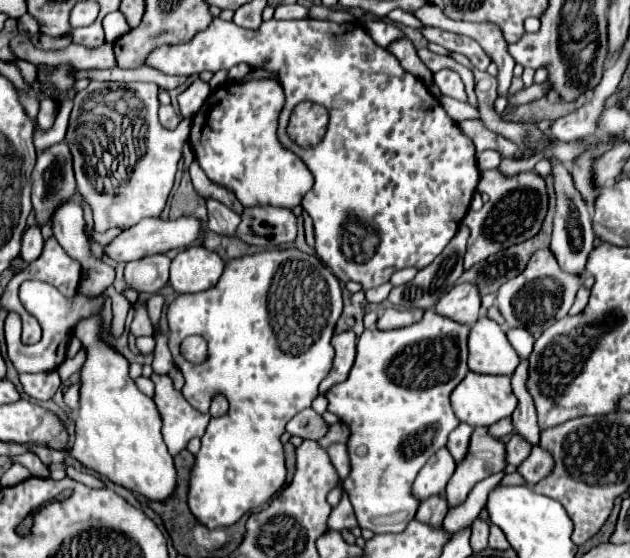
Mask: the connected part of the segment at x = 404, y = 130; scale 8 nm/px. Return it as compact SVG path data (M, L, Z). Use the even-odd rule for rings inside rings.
M213 18L211 22L211 28L199 32L195 38L191 38L189 42L183 42L183 44L175 44L175 46L159 46L157 50L153 50L147 60L145 60L145 66L151 66L163 74L171 74L171 76L193 76L193 74L199 74L203 70L209 70L209 72L219 72L219 70L229 70L231 66L235 64L249 64L249 66L255 66L255 68L263 68L263 70L269 70L269 72L275 72L281 80L281 86L285 90L285 108L279 116L279 140L285 148L293 150L307 166L309 170L313 172L315 176L315 184L313 188L303 196L301 200L301 206L309 212L309 216L313 218L313 228L315 228L315 254L323 260L323 264L327 264L331 268L331 272L337 276L337 280L341 284L353 280L353 282L359 282L363 286L363 290L369 290L369 288L377 288L385 282L389 282L391 274L401 270L401 268L425 268L429 266L441 252L443 248L449 244L449 240L455 236L463 216L467 214L469 206L471 206L471 198L473 198L473 192L477 188L477 182L479 182L479 168L477 168L477 158L475 158L475 144L473 140L459 128L457 122L453 122L447 112L443 110L441 102L427 90L427 86L423 84L421 78L413 76L411 72L403 70L399 60L385 48L377 46L371 36L365 32L365 28L357 22L349 22L349 24L335 24L335 22L329 22L329 20L311 20L311 18L303 18L303 20L269 20L269 22L263 22L257 30L247 30L247 28L241 28L241 26L235 26L233 22L225 22L221 18ZM301 102L315 102L315 104L321 104L327 108L329 112L329 124L327 124L327 132L323 136L323 140L317 144L317 146L311 146L311 148L303 148L303 146L297 146L289 136L287 136L287 124L289 124L289 116L293 112L293 108Z

